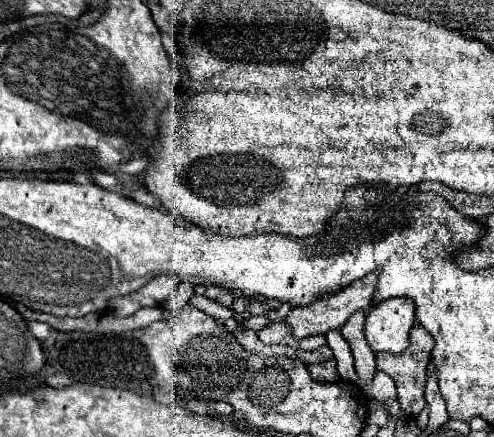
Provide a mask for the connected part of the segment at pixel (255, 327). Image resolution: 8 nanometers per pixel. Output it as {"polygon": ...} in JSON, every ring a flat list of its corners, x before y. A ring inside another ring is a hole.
{"polygon":[[253,316,253,318,247,318,247,320,237,318,237,320,239,320,241,326,245,326,247,330,253,330,253,332,259,332,261,328,265,328,271,322,267,316]]}

